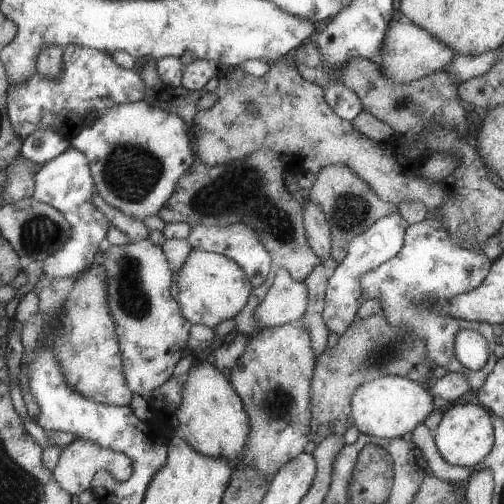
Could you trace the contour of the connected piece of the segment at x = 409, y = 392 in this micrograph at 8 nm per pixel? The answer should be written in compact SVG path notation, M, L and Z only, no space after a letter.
M383 375L371 381L363 382L354 391L349 409L353 412L353 425L359 433L385 439L402 438L406 432L412 432L433 410L433 396L416 381L394 375Z

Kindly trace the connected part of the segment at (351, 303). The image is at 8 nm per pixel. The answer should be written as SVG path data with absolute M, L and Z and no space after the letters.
M399 212L389 214L387 217L379 218L365 233L359 234L350 242L346 257L338 266L329 274L324 293L324 304L322 310L322 320L327 331L336 336L346 333L350 323L356 317L356 311L359 307L361 291L359 290L359 278L363 277L369 270L374 270L383 262L389 260L398 254L402 249L405 241L406 230L409 224L403 219Z

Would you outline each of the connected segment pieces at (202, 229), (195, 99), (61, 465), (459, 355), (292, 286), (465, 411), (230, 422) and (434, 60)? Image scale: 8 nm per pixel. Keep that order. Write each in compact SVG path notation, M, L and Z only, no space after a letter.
M235 222L230 226L209 226L196 225L190 227L191 232L186 240L190 249L198 249L209 253L216 253L237 263L246 272L250 286L254 288L265 281L270 268L270 252L263 247L257 238L257 230L252 226L245 226L243 222Z
M163 85L155 95L144 99L155 107L177 114L189 127L200 112L211 108L217 102L218 96L215 92L208 92L205 88L189 91L181 85L179 87Z
M75 438L69 446L63 447L62 453L59 454L58 464L54 467L52 474L59 486L72 496L84 490L90 490L94 475L99 470L109 470L115 476L115 479L124 482L131 475L132 461L125 454L107 450L107 448L99 448L93 442L83 438Z
M462 329L454 337L455 358L469 371L477 371L490 356L489 342L479 332Z
M279 268L253 318L260 328L285 325L302 317L309 300L310 288L291 279L285 268Z
M455 404L443 413L441 422L433 432L435 447L439 455L450 465L464 466L471 469L476 466L488 453L493 443L494 430L491 430L491 418L489 412L477 404Z
M194 362L182 380L182 403L175 410L176 434L199 454L211 458L237 458L246 447L250 435L249 416L229 378L207 362Z
M397 21L390 25L382 42L382 53L377 54L377 58L373 61L379 66L379 70L383 70L387 78L391 78L394 82L407 83L444 70L445 66L450 65L457 57L458 53L451 50L451 46L435 38L427 30L412 23L403 24Z

